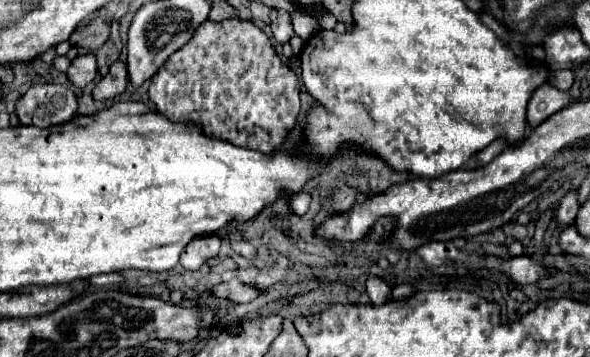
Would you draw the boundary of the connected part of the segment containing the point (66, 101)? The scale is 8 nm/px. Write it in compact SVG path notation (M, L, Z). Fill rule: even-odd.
M37 85L17 101L21 125L51 127L71 121L77 115L77 97L65 85Z

